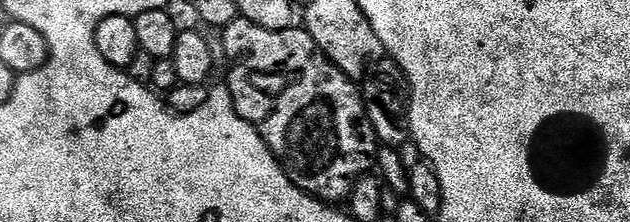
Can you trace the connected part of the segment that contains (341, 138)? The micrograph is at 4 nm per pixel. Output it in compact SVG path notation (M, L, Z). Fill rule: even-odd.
M238 18L226 26L220 36L226 61L241 54L251 56L251 46L259 46L259 40L261 46L267 46L267 52L275 52L275 60L283 58L281 72L277 74L285 78L283 82L289 88L277 98L263 98L261 104L253 102L251 124L256 126L295 186L330 206L348 201L357 179L372 169L369 167L379 149L377 135L365 113L362 89L325 56L304 27L263 30L263 26L255 26L255 22ZM287 76L295 76L295 80L287 80Z

